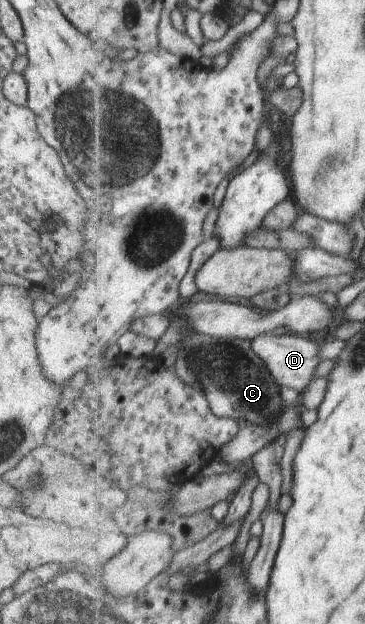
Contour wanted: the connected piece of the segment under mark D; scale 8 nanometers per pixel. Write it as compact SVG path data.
M272 333L260 335L254 340L254 352L264 360L265 365L269 368L270 374L273 374L274 380L281 386L287 386L304 394L305 390L314 380L319 364L323 360L320 358L320 339L296 334L285 334L274 336Z

